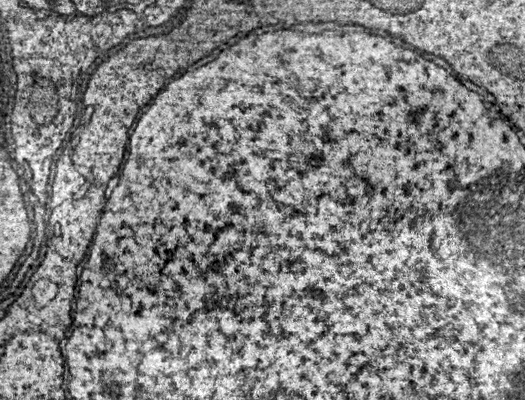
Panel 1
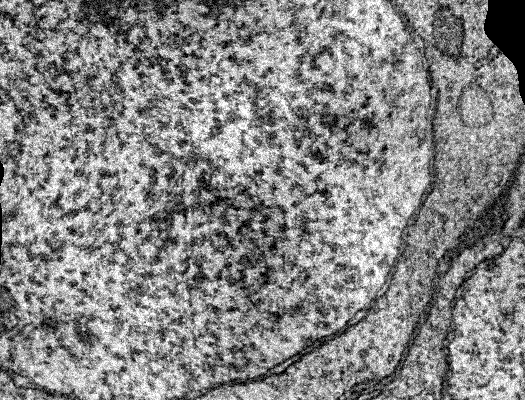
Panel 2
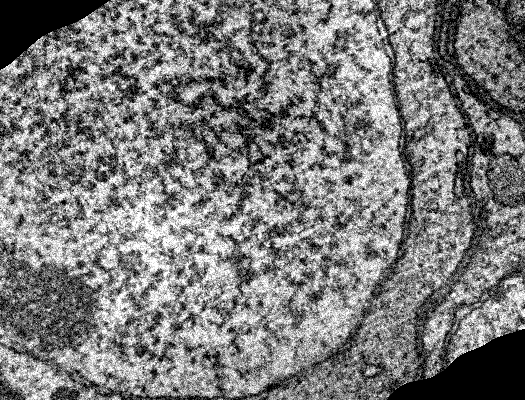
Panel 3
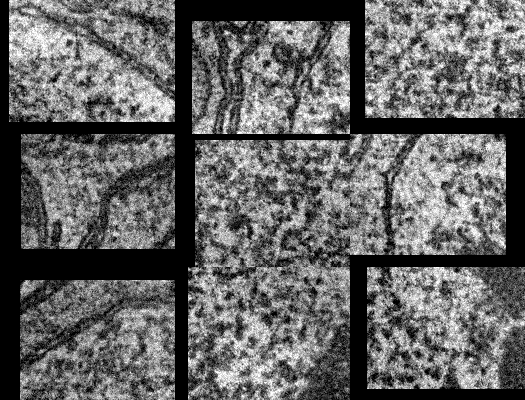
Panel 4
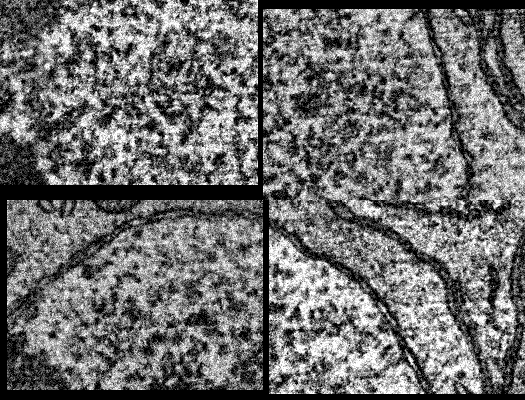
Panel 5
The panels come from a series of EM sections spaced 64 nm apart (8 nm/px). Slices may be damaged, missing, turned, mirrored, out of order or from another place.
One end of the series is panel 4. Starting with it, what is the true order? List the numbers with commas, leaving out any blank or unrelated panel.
4, 2, 5, 1, 3

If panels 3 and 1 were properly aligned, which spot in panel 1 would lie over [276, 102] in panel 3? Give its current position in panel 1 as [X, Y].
[200, 285]

